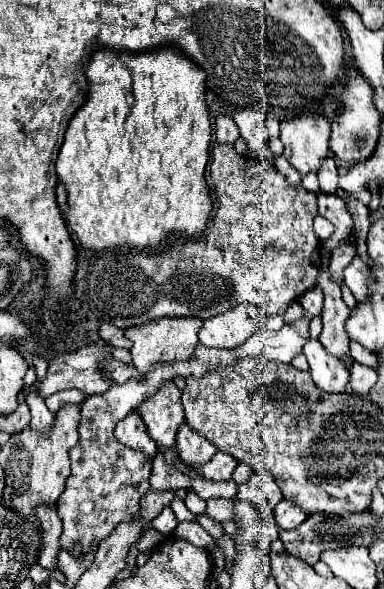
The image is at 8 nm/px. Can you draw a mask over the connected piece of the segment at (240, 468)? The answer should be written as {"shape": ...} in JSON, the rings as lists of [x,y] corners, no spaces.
{"shape":[[[239,463],[237,465],[237,469],[233,471],[233,481],[237,483],[237,485],[241,485],[241,483],[245,483],[245,481],[249,481],[249,477],[251,477],[251,467],[249,465],[245,465],[245,463]]]}

